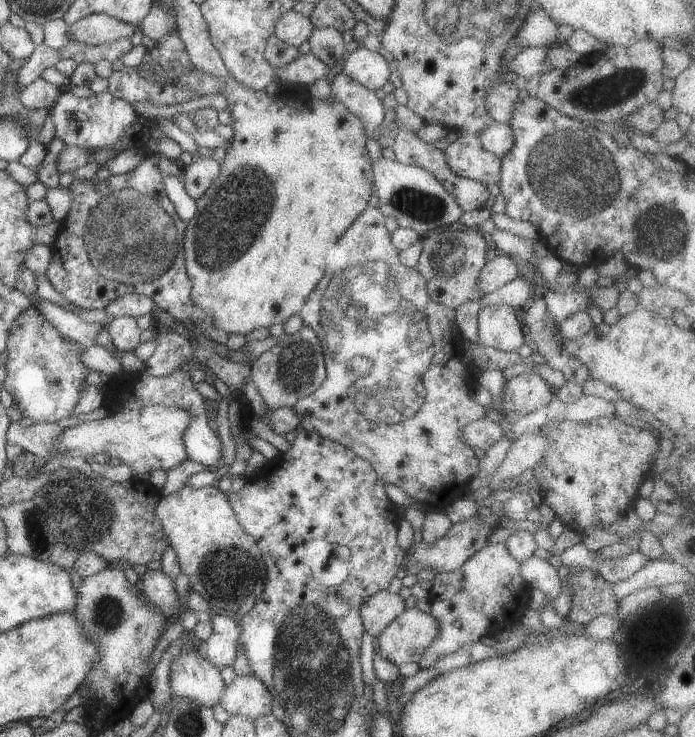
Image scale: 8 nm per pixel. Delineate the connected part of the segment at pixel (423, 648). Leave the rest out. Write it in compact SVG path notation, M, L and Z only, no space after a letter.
M417 606L406 608L376 637L376 652L398 667L408 662L419 663L438 633L439 624L432 613L423 612Z

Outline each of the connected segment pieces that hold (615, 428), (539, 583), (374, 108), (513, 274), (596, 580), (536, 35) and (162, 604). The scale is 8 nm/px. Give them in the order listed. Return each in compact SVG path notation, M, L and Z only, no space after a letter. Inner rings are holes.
M615 414L593 418L586 422L554 419L545 422L543 433L548 439L546 454L537 462L533 476L537 476L543 504L549 506L555 516L566 524L566 528L583 534L586 528L598 526L607 528L618 518L623 517L639 498L638 489L650 472L650 459L659 451L659 446L649 430L637 429L625 424L624 418Z
M532 555L521 562L521 574L529 588L538 588L550 602L562 594L563 587L558 572L548 560Z
M340 71L330 83L331 94L346 108L358 115L365 124L365 133L370 137L374 129L384 120L385 109L374 91L352 81L344 71Z
M497 253L492 260L488 260L479 272L478 288L480 294L492 292L502 288L518 276L518 264L510 255Z
M583 569L577 575L568 576L572 583L572 608L568 613L569 621L578 621L584 626L601 614L610 618L616 616L618 599L611 591L612 583L590 569Z
M542 8L534 9L526 16L523 26L515 36L514 44L528 47L550 48L558 45L558 25Z
M147 570L139 576L142 580L142 591L147 600L160 608L166 618L173 616L180 598L174 590L175 584L162 571Z

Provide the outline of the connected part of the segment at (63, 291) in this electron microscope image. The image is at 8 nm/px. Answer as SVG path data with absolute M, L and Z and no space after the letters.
M150 153L140 164L125 174L110 175L106 180L95 181L74 179L68 187L72 192L72 204L51 248L51 261L45 275L50 280L54 292L61 294L67 302L86 310L104 308L108 302L128 293L138 293L152 298L161 309L184 324L191 334L193 358L216 374L224 384L236 393L242 393L244 380L251 376L251 366L233 363L220 357L214 349L214 341L206 337L195 318L200 314L198 306L191 299L193 282L187 273L184 252L184 235L187 222L176 214L175 206L167 197L163 187L163 177L156 163L160 154Z

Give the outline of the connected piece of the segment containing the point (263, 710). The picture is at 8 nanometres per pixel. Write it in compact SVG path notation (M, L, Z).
M250 673L236 675L230 683L225 684L219 704L231 716L242 715L254 720L272 712L272 699L273 695L264 682L262 682L262 679L259 679L254 673Z

